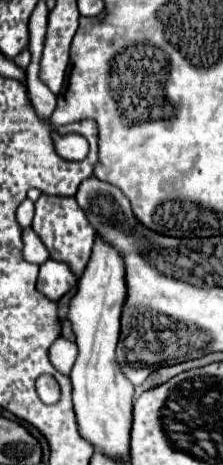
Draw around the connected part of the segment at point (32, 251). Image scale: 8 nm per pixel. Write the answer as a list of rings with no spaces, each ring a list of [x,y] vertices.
[[[26,228],[22,232],[22,240],[24,240],[24,260],[34,264],[44,264],[50,258],[46,246],[40,242],[38,236],[34,236],[32,228]]]

